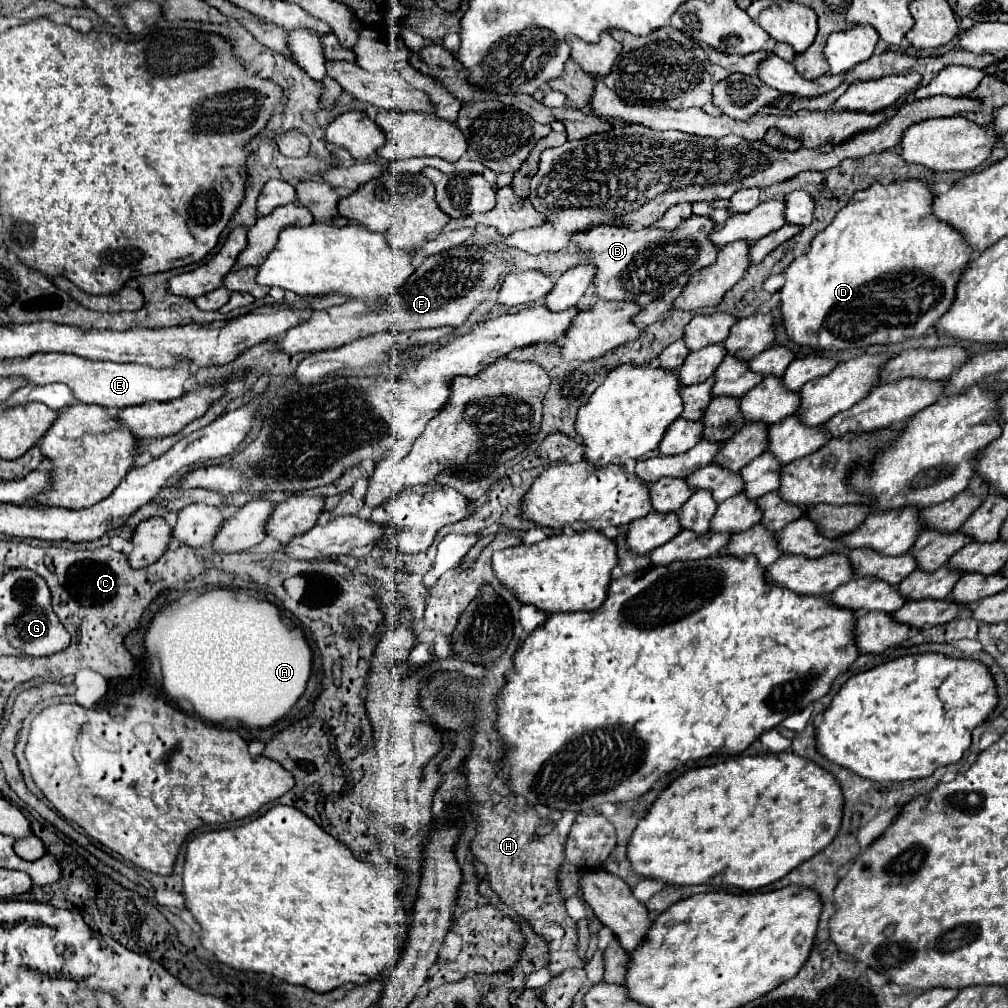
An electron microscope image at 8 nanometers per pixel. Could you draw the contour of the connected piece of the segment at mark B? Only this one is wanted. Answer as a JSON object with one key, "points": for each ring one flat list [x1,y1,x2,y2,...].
{"points":[[690,216,674,230,642,228,630,232,624,226,596,226,574,234,572,246,584,256,584,262,596,266,592,288,600,300,632,300,646,306,660,298,660,288,668,292,676,284,684,286,694,272,714,262,718,248,708,240,712,228,714,222,706,216]]}

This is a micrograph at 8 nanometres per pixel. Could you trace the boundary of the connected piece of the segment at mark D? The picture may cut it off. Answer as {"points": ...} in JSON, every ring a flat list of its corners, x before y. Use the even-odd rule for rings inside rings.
{"points":[[904,180,904,182,886,184,886,186,876,182,866,190,854,192,852,200,836,214,832,224,824,228,820,234,816,234,816,238,810,244,810,250,804,256,796,258,784,270,786,284,782,286,780,296,782,296,782,316,784,316,784,326,786,326,788,336,800,346,812,346,820,350,844,350,844,348,864,348,870,344,894,344,894,342,904,342,908,338,928,334,936,326,938,318,942,318,942,314,946,314,948,308,952,306,954,296,956,296,956,286,974,254,974,248,968,242,964,242,962,234,954,226,938,220,932,214,932,202,934,202,932,186,922,180]]}

